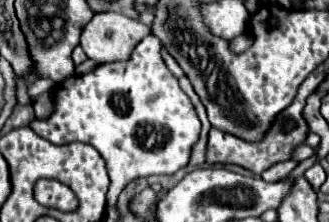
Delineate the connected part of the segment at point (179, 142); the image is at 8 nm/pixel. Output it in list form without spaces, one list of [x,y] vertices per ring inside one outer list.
[[[145,36],[131,52],[133,58],[119,62],[99,64],[89,74],[75,74],[69,80],[55,86],[57,106],[55,112],[47,120],[33,120],[31,128],[45,140],[53,144],[69,144],[83,142],[91,144],[105,160],[111,186],[107,192],[107,204],[117,204],[119,192],[135,178],[151,176],[151,174],[175,174],[185,168],[191,158],[191,148],[199,140],[201,122],[197,112],[187,98],[187,94],[179,88],[177,78],[165,66],[161,58],[161,42],[155,36]]]

